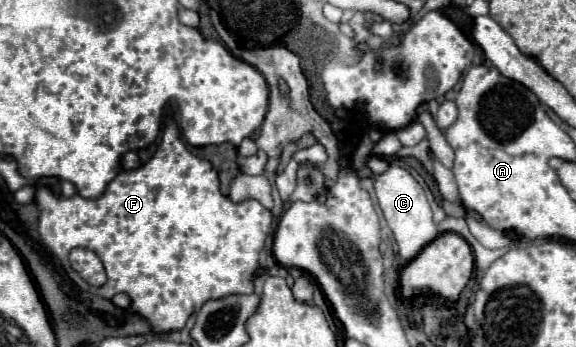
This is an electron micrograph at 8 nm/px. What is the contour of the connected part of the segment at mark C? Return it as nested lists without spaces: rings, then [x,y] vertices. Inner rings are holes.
[[[391,164],[383,174],[377,174],[375,178],[375,194],[379,200],[379,206],[383,210],[383,216],[397,240],[399,254],[403,260],[411,260],[419,254],[423,246],[427,246],[437,234],[437,226],[433,222],[433,214],[425,196],[425,190],[419,186],[419,182],[409,174],[409,170]]]

